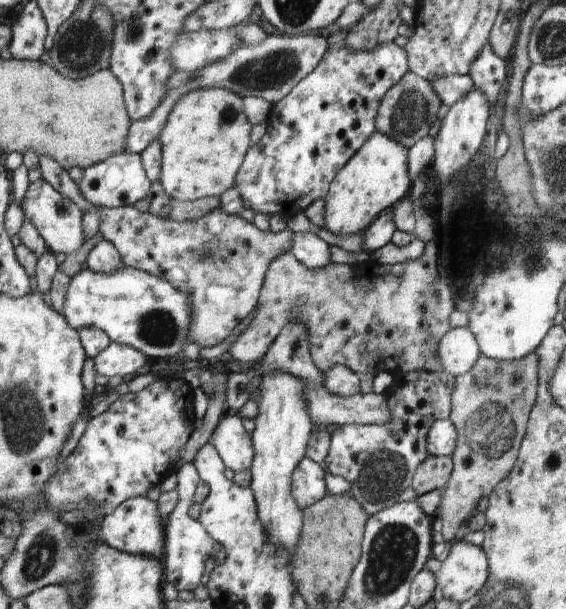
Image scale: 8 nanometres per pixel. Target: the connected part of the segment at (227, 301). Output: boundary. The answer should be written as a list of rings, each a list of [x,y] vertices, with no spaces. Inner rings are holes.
[[[135,206],[117,208],[97,207],[97,209],[101,209],[100,231],[103,234],[103,237],[115,246],[119,255],[121,255],[121,261],[123,261],[124,266],[137,268],[138,270],[149,272],[149,275],[157,276],[159,279],[168,280],[169,283],[173,284],[173,287],[176,287],[179,291],[184,291],[189,296],[189,299],[192,302],[192,325],[191,330],[189,331],[188,342],[185,343],[185,346],[195,343],[199,347],[205,349],[205,347],[213,347],[213,345],[219,345],[222,341],[225,341],[225,339],[233,333],[233,329],[235,329],[235,327],[237,327],[237,325],[239,325],[239,323],[241,323],[241,321],[243,321],[243,319],[245,319],[247,315],[257,307],[260,293],[264,287],[267,263],[273,261],[273,259],[279,258],[280,255],[287,253],[287,251],[290,251],[293,245],[294,233],[289,228],[285,228],[279,233],[273,233],[271,230],[259,231],[257,227],[253,227],[253,223],[243,221],[243,218],[237,217],[237,214],[229,215],[228,212],[223,211],[221,207],[217,207],[217,210],[213,210],[212,213],[207,213],[205,216],[197,217],[197,219],[193,219],[193,221],[185,221],[181,223],[177,223],[169,218],[163,219],[163,217],[153,215],[153,213],[149,213],[148,211],[140,212]]]

